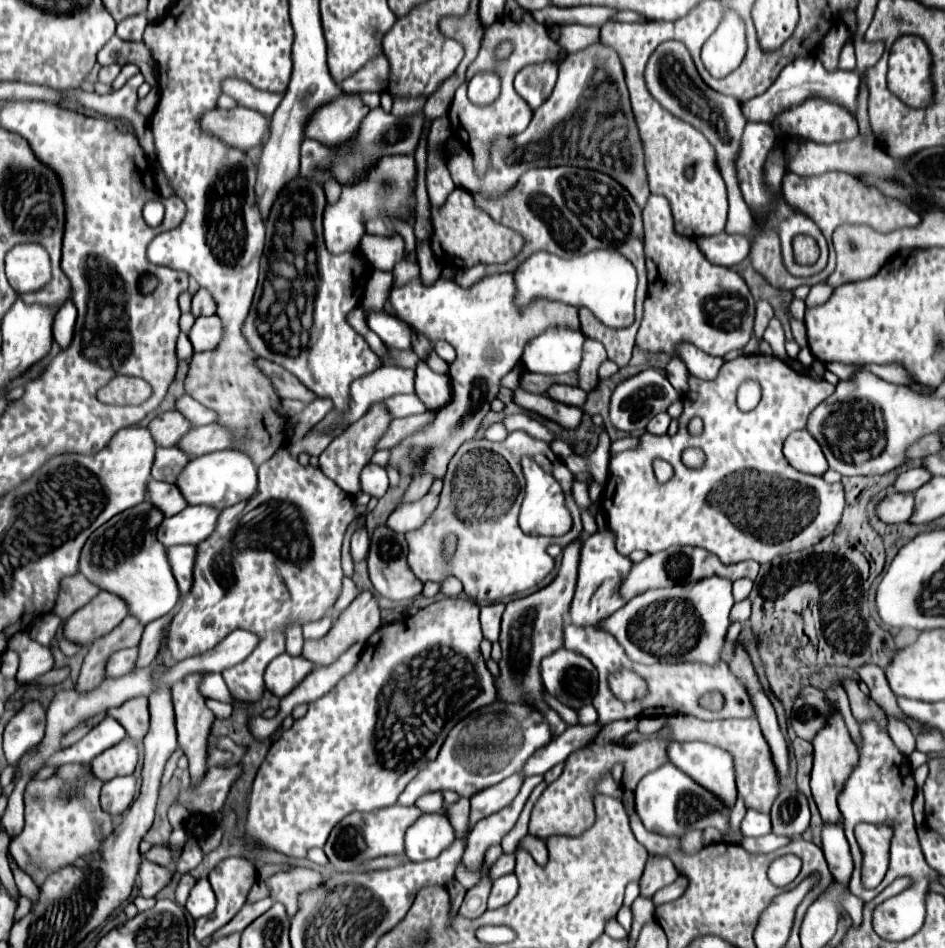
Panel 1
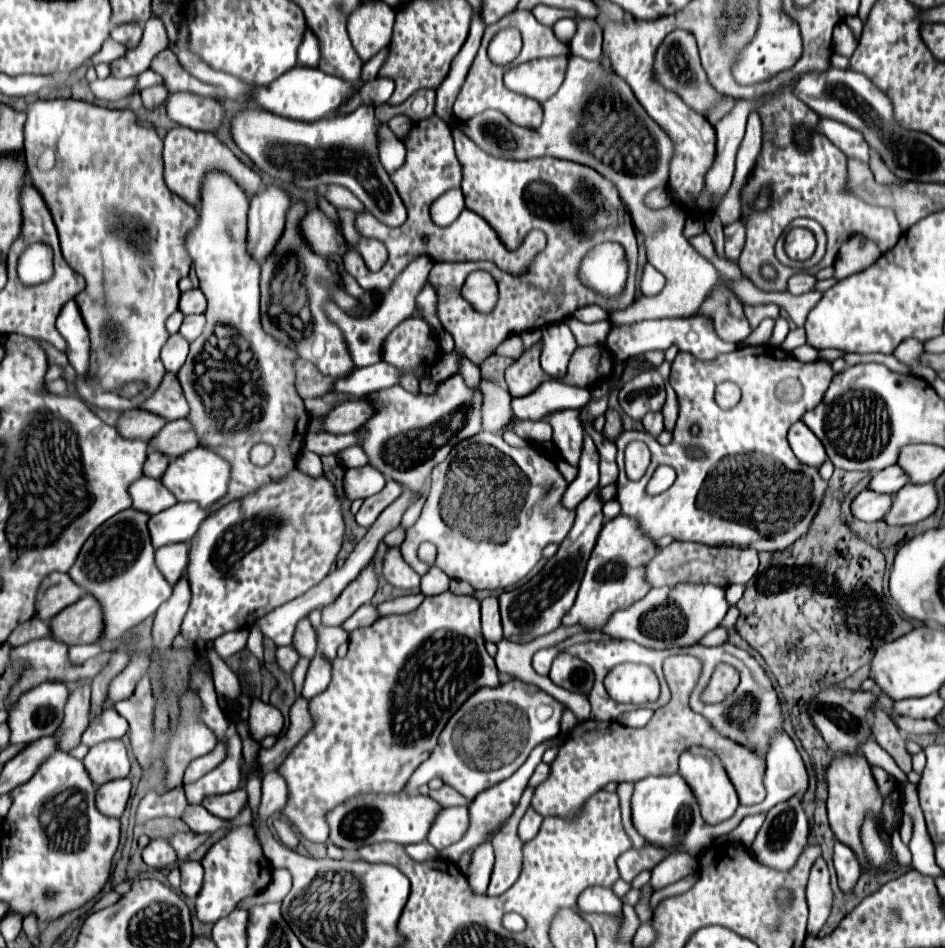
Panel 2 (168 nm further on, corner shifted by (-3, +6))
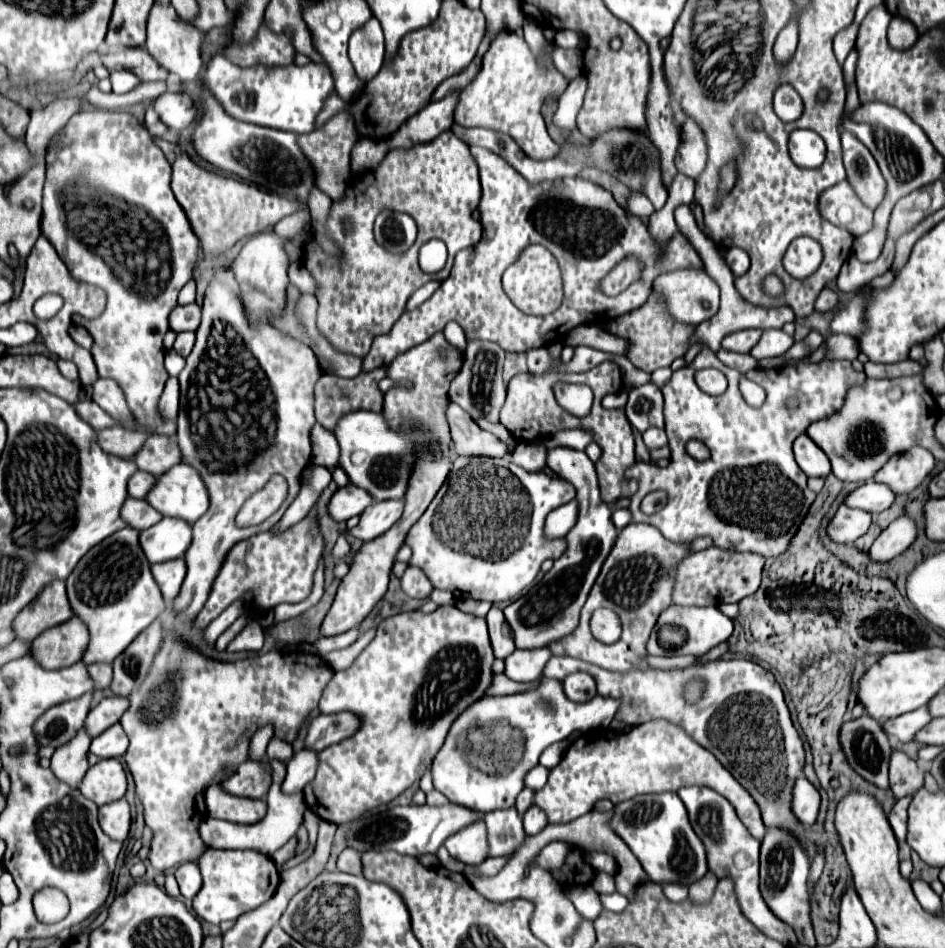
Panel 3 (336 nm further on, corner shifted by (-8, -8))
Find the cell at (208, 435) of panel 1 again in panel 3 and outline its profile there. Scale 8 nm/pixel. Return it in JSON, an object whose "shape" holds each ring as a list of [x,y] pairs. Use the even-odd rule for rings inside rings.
{"shape":[[[150,436],[148,442],[144,442],[144,446],[136,452],[134,462],[138,470],[150,472],[152,476],[160,478],[174,464],[180,464],[180,448],[172,438]]]}

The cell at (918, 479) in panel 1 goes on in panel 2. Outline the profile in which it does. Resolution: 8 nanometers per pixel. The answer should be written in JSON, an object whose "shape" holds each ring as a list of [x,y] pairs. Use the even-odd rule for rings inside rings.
{"shape":[[[895,464],[895,466],[889,466],[889,468],[881,470],[879,474],[875,474],[869,488],[875,490],[875,492],[897,494],[907,482],[909,482],[909,476]]]}

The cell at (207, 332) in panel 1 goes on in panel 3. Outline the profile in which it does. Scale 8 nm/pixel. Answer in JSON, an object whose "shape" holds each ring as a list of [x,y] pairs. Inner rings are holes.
{"shape":[[[180,332],[178,336],[176,336],[176,342],[174,342],[174,350],[180,354],[180,356],[188,356],[190,354],[190,350],[192,350],[192,346],[194,346],[194,332]]]}

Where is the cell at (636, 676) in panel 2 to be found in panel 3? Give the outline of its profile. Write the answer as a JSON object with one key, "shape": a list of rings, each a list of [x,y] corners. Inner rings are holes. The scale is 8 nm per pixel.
{"shape":[[[544,676],[532,690],[480,698],[456,718],[444,746],[438,750],[432,762],[434,788],[450,802],[482,814],[512,808],[518,792],[524,788],[524,774],[538,764],[544,748],[566,740],[574,730],[608,728],[618,708],[620,700],[608,696],[596,696],[590,702],[576,704],[566,698],[560,680]]]}

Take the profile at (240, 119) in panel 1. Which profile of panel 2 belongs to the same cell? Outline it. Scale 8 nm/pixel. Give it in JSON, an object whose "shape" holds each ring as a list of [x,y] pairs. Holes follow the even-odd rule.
{"shape":[[[175,92],[167,98],[167,114],[179,126],[217,132],[223,124],[225,108],[215,98],[203,98],[191,92]]]}

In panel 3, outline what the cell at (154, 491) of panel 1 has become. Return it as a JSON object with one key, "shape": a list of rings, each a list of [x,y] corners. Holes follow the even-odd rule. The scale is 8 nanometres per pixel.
{"shape":[[[128,498],[128,502],[124,502],[124,510],[120,510],[120,516],[134,530],[146,530],[162,518],[162,514],[156,512],[146,500],[136,498]]]}

